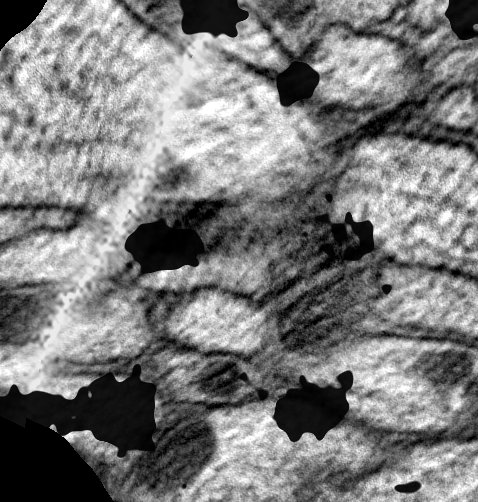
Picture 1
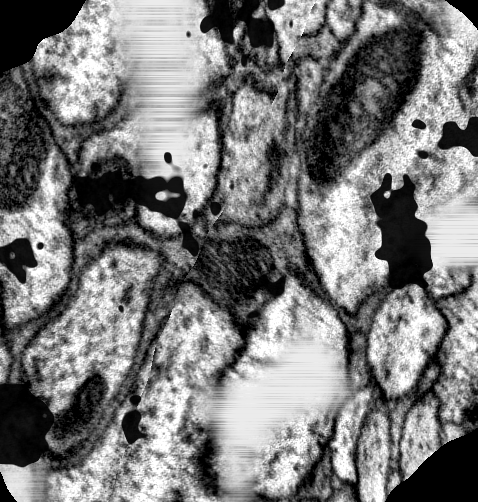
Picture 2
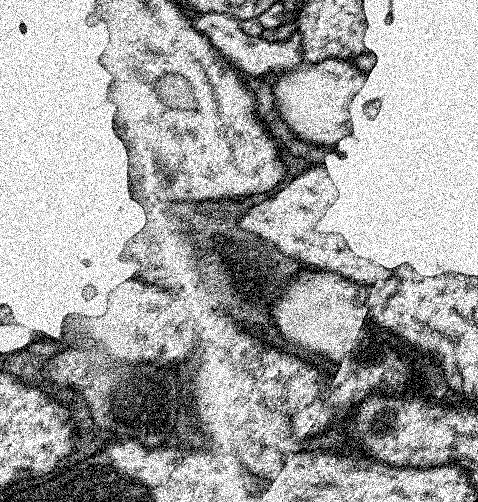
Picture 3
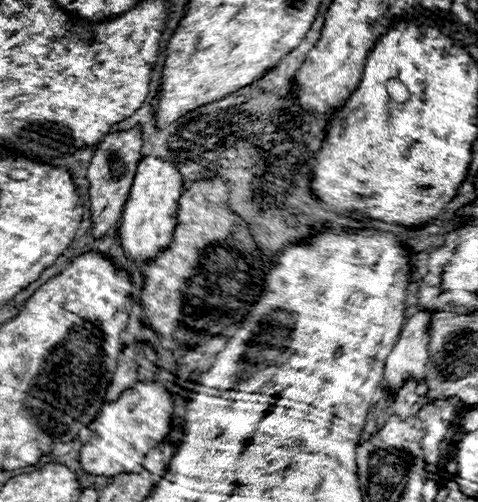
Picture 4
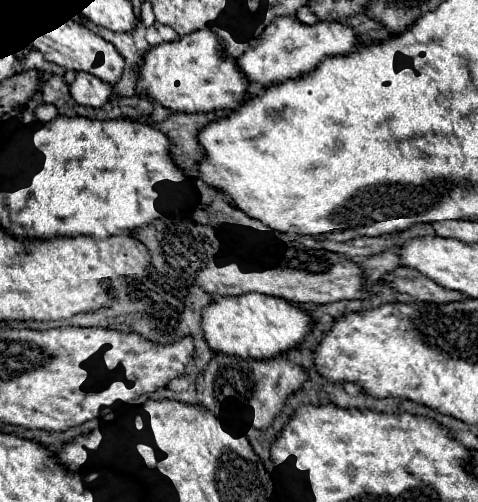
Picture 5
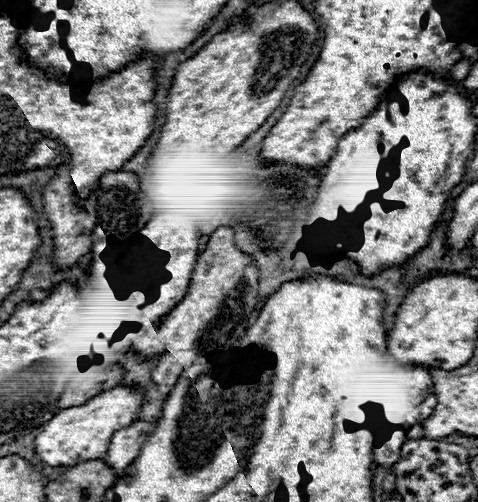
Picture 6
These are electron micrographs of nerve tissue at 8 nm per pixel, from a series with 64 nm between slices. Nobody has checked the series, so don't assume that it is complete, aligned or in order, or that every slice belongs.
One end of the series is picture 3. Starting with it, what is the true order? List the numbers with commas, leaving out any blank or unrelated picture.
3, 2, 6, 5, 1, 4

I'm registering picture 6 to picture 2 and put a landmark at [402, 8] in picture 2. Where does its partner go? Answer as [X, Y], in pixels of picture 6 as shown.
[152, 493]

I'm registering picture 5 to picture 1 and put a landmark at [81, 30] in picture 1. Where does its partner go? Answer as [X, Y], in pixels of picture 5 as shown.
[451, 55]

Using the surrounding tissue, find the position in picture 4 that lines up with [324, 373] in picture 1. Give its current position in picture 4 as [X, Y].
[172, 102]

